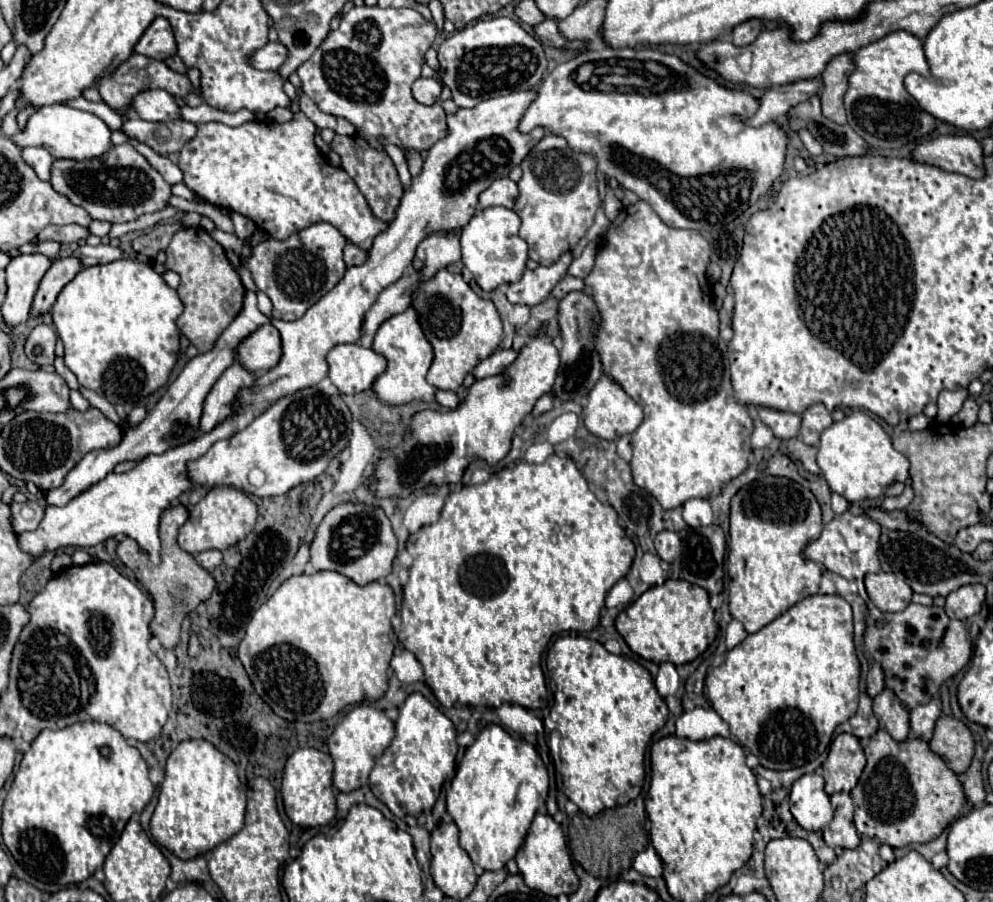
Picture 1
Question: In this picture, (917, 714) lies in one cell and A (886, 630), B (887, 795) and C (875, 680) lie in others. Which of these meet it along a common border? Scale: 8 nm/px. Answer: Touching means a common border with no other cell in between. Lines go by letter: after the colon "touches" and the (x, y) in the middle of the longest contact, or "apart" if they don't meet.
A: touches (924, 703)
B: touches (920, 738)
C: apart

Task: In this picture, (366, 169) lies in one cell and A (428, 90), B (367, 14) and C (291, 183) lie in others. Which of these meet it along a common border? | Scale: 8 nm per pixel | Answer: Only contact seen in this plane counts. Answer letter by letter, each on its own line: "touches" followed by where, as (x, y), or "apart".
A: apart
B: touches (365, 139)
C: touches (362, 195)

